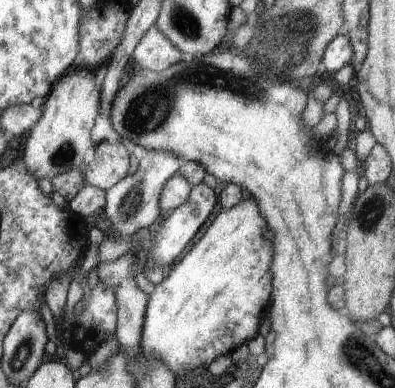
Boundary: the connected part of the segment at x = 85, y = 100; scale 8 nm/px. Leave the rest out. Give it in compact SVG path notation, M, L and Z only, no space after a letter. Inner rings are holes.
M70 70L52 86L44 101L44 111L40 120L26 134L28 140L24 146L22 161L34 180L47 178L52 180L60 174L77 169L84 163L86 152L94 146L92 128L100 114L101 72L95 70Z

